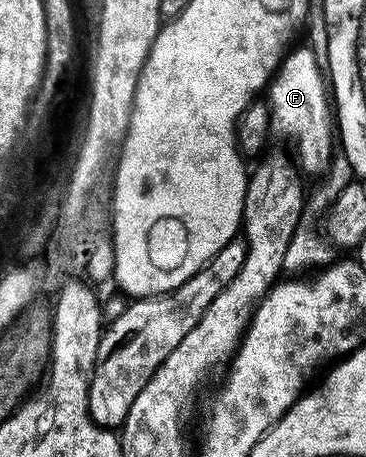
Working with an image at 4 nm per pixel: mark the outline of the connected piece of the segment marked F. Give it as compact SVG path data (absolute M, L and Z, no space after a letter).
M297 45L286 54L267 88L268 95L272 134L290 139L297 146L295 159L300 170L306 176L328 172L335 155L335 115L331 110L331 87L326 72L316 63L310 46Z

